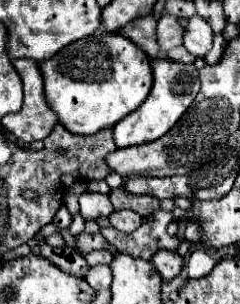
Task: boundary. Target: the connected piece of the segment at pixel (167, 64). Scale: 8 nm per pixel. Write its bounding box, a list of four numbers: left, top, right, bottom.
[114,59,200,147]

